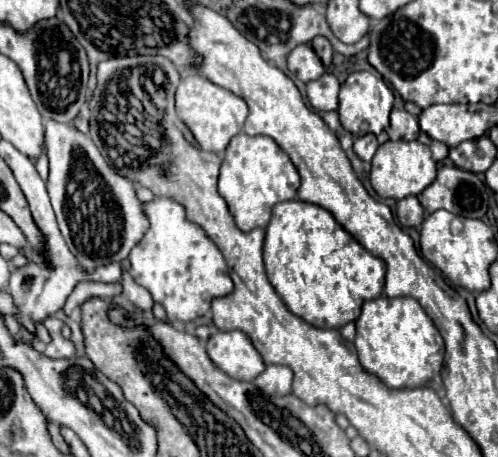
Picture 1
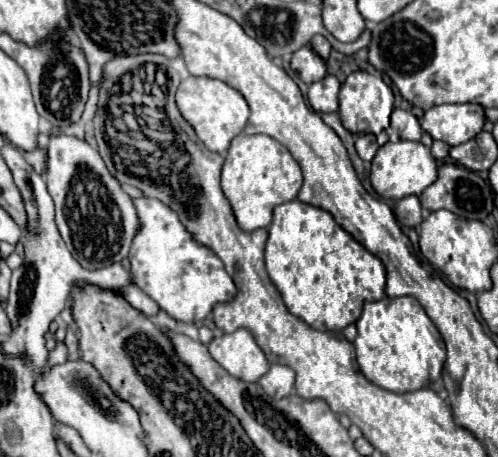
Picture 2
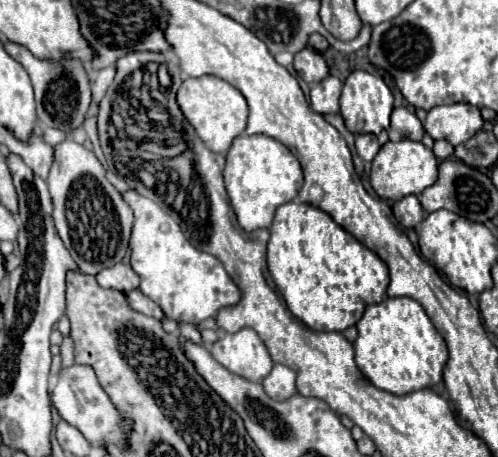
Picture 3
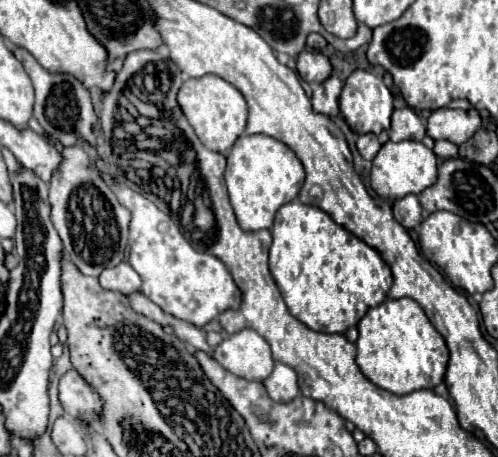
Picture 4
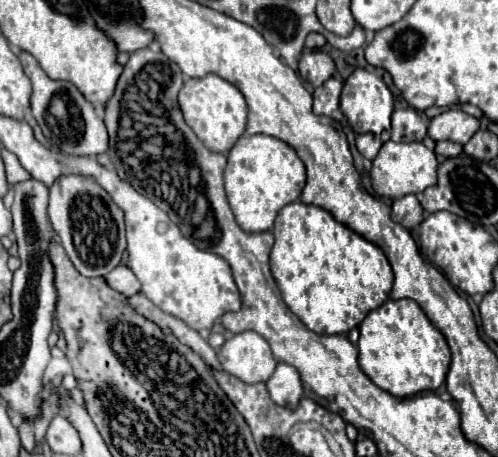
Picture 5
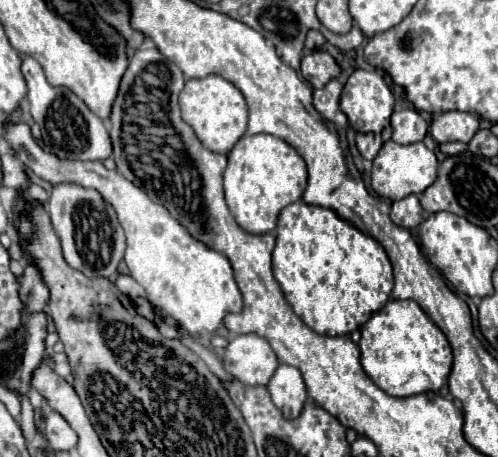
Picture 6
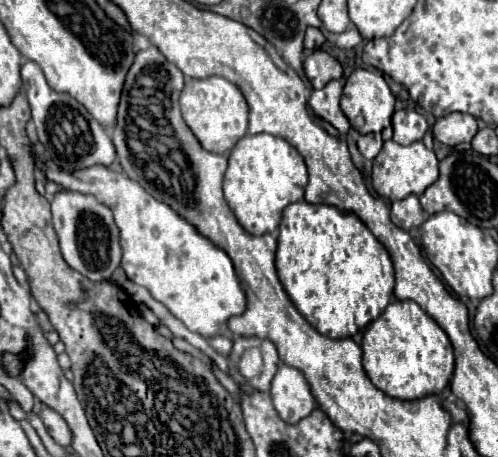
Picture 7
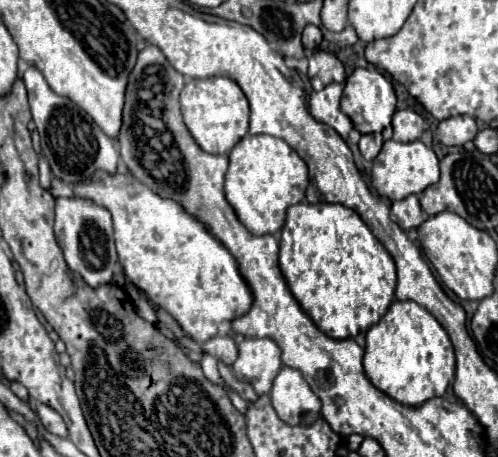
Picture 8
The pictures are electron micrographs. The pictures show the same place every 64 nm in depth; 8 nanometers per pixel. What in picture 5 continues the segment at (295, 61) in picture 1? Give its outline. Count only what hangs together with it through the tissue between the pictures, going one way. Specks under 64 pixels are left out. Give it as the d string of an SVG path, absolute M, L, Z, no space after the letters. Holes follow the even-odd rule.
M314 50L314 52L304 52L300 58L300 76L310 82L314 88L318 88L320 84L324 84L328 78L334 76L336 66L334 60L322 52L322 50Z

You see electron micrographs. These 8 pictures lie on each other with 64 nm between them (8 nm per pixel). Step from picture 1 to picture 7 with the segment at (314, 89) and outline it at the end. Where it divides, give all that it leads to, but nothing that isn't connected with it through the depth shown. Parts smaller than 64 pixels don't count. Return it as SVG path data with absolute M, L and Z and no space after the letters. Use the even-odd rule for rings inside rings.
M332 80L322 90L312 92L310 108L316 112L316 116L330 122L340 134L346 134L350 130L350 120L340 110L340 96L342 96L342 82Z

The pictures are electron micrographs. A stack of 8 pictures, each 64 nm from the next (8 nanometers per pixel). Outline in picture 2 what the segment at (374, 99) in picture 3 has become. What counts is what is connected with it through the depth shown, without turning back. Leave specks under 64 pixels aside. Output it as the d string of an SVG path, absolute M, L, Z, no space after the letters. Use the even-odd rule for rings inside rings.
M352 72L344 86L340 88L340 118L346 130L352 134L380 134L390 126L390 112L394 109L394 94L390 86L384 84L381 75L368 72Z

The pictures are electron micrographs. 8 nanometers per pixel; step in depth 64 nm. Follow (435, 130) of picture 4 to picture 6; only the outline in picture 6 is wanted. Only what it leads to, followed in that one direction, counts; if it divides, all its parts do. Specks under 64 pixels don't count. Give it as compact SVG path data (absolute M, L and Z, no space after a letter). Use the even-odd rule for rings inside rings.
M444 112L434 118L430 134L438 144L444 142L470 142L478 130L478 116L468 112Z

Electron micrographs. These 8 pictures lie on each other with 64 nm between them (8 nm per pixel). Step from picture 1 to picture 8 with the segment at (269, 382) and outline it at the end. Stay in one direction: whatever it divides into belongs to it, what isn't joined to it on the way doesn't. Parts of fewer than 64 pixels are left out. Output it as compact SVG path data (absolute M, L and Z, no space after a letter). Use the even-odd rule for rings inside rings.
M288 366L278 372L270 400L280 420L290 426L310 426L320 416L322 408L318 396L308 388L302 374Z

